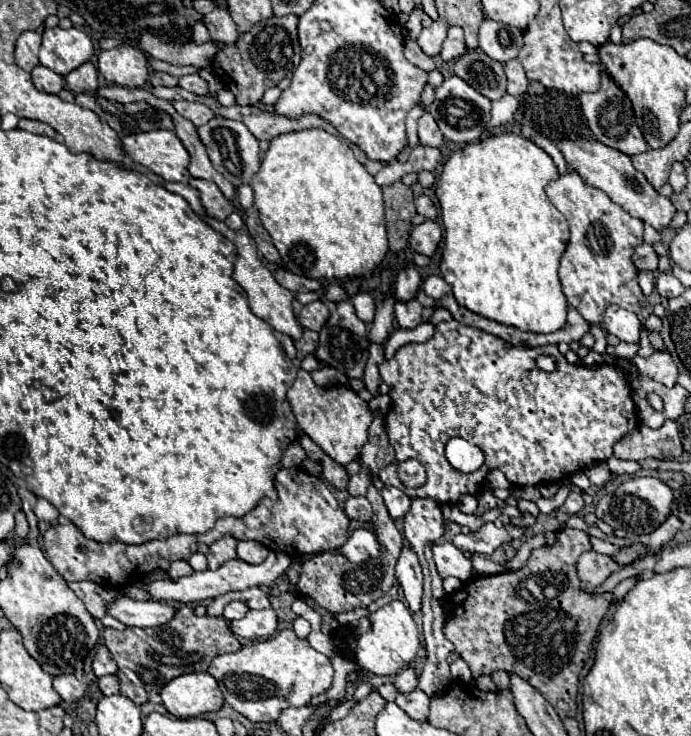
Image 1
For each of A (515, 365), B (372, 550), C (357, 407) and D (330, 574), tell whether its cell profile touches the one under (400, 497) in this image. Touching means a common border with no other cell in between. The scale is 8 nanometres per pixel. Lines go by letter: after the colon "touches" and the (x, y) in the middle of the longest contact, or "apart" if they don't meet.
A: touches (399, 489)
B: apart
C: apart
D: touches (385, 505)

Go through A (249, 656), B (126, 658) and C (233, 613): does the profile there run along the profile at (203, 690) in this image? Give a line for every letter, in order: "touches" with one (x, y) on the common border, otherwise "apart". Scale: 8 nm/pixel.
A: touches (218, 685)
B: touches (180, 675)
C: apart

